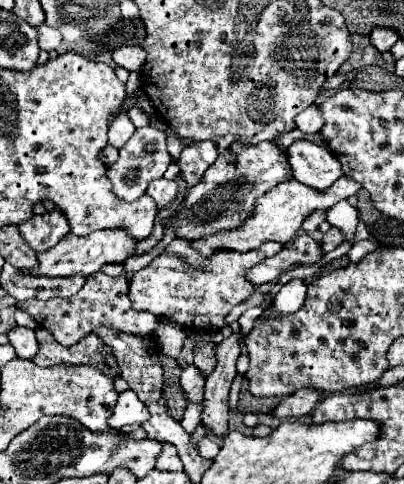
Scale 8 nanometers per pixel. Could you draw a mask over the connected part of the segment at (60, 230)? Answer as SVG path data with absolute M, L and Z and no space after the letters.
M58 209L48 211L44 215L34 215L28 223L22 223L18 229L20 229L20 235L24 237L24 241L36 253L42 253L42 251L54 247L70 231L66 215Z

